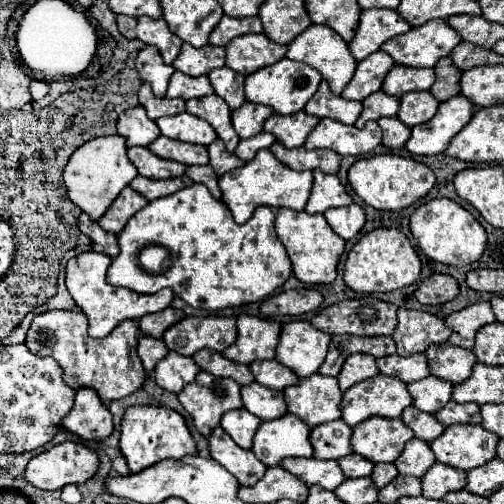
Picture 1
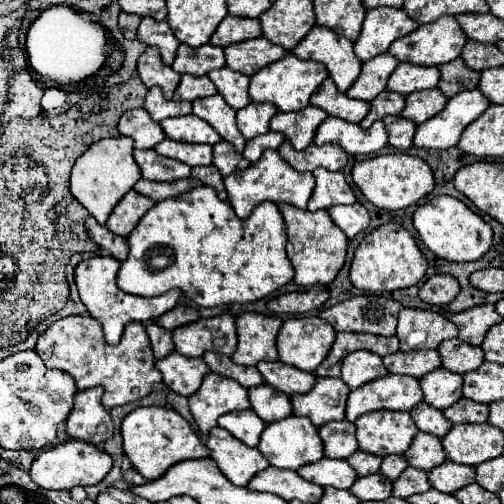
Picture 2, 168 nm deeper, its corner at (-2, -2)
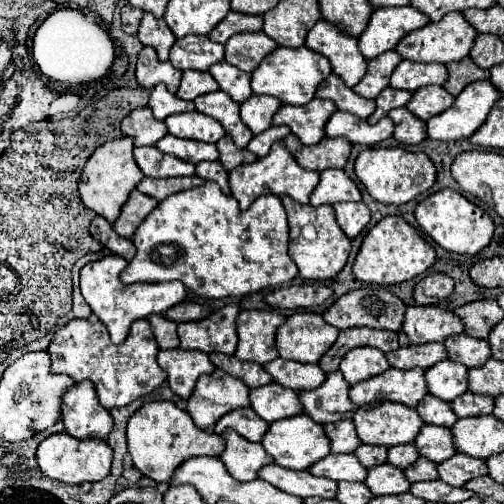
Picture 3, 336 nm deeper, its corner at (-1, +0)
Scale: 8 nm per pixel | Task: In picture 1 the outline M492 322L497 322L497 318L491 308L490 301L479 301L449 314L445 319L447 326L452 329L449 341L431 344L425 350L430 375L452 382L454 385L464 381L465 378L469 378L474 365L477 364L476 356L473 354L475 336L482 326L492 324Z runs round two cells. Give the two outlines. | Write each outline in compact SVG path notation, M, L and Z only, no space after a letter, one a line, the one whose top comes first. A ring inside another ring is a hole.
M479 301L471 306L452 312L445 323L452 329L450 344L460 348L473 349L475 336L482 326L497 322L490 301Z
M450 341L431 344L425 350L425 354L428 357L430 375L452 382L454 385L469 378L474 365L477 364L473 349L454 346Z

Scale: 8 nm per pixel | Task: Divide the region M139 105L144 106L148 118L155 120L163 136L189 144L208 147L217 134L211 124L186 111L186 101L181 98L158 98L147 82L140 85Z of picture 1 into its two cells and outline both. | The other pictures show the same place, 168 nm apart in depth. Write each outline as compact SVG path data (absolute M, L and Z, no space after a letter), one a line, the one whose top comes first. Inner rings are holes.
M147 82L140 85L138 91L139 105L144 106L148 118L151 120L159 120L164 116L176 116L186 111L186 101L181 98L169 99L158 98L153 94L152 87Z
M188 111L176 116L159 118L156 120L156 124L161 135L189 144L201 144L208 147L217 137L211 124L188 113Z

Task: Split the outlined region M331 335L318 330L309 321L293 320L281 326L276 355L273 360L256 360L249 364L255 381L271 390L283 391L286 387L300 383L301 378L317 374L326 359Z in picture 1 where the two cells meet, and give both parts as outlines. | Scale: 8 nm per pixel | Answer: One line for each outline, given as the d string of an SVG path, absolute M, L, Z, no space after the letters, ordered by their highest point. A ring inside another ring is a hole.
M290 318L281 326L275 359L300 378L312 376L326 359L330 342L331 335L309 321Z
M256 360L249 364L255 381L271 390L283 391L286 387L300 383L301 378L290 368L273 360Z

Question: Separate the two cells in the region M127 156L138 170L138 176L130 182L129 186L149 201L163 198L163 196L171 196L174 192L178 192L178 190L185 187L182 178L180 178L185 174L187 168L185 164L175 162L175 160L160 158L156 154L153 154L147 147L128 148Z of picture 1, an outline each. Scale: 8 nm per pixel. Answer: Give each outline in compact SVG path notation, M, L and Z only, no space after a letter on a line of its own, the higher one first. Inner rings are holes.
M147 147L128 148L127 156L136 166L138 175L153 179L170 179L185 174L187 166L153 154Z
M136 176L132 182L130 182L130 188L136 190L136 192L142 194L149 201L156 200L157 198L163 198L163 196L171 196L174 192L183 189L184 182L182 178L170 178L170 179L153 179L145 178L144 176Z

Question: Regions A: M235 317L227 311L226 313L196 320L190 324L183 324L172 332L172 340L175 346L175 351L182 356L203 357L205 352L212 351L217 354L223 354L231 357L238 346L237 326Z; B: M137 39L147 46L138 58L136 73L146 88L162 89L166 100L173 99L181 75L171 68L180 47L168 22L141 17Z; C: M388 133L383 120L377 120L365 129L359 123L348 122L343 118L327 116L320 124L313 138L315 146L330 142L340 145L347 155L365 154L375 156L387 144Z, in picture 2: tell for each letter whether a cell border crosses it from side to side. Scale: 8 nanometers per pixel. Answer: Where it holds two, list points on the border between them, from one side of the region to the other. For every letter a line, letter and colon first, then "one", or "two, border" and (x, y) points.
A: one
B: two, border (147, 47), (153, 45), (158, 50), (161, 59), (170, 67)
C: one

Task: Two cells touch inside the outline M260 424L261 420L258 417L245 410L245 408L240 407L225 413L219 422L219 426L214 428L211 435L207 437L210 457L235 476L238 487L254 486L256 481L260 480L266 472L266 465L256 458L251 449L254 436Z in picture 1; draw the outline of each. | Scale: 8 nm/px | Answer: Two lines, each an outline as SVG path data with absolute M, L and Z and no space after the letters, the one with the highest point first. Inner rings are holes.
M243 407L228 411L219 422L219 426L232 437L240 448L244 449L252 448L253 439L260 424L261 420Z
M221 426L214 428L211 435L207 437L207 440L209 440L210 457L216 460L221 466L224 466L230 474L235 476L238 487L254 486L256 481L264 476L267 469L266 465L256 458L252 449L240 448Z

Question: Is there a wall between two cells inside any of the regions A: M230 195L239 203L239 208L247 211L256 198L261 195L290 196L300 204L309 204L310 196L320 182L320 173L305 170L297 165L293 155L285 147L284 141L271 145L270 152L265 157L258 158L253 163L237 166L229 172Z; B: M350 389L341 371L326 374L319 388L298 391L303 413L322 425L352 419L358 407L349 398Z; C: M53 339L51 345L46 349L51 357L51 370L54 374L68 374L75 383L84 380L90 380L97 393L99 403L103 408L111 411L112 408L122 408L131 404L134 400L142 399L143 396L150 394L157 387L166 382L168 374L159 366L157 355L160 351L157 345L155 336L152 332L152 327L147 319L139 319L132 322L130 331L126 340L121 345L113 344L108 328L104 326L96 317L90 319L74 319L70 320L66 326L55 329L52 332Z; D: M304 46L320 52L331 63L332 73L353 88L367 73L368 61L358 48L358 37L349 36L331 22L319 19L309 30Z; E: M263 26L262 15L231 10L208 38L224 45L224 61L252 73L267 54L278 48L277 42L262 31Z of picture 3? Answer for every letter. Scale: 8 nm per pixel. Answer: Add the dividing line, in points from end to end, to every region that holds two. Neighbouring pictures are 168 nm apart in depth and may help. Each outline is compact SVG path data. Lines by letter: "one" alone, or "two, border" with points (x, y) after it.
A: one
B: one
C: one
D: one
E: two, border (261, 31), (240, 31), (234, 34), (224, 45)

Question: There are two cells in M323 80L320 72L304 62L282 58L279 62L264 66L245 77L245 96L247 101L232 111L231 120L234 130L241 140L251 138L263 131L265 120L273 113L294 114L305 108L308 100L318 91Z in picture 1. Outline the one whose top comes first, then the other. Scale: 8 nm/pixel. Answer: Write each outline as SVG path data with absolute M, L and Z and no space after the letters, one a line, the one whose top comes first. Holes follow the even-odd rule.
M282 58L279 62L264 66L245 77L245 96L247 102L264 104L274 109L274 113L282 115L294 114L305 108L308 100L318 91L318 85L323 80L320 72L304 62Z
M244 102L242 106L232 111L231 120L234 130L241 140L251 138L263 131L265 120L270 118L274 109L264 104Z

